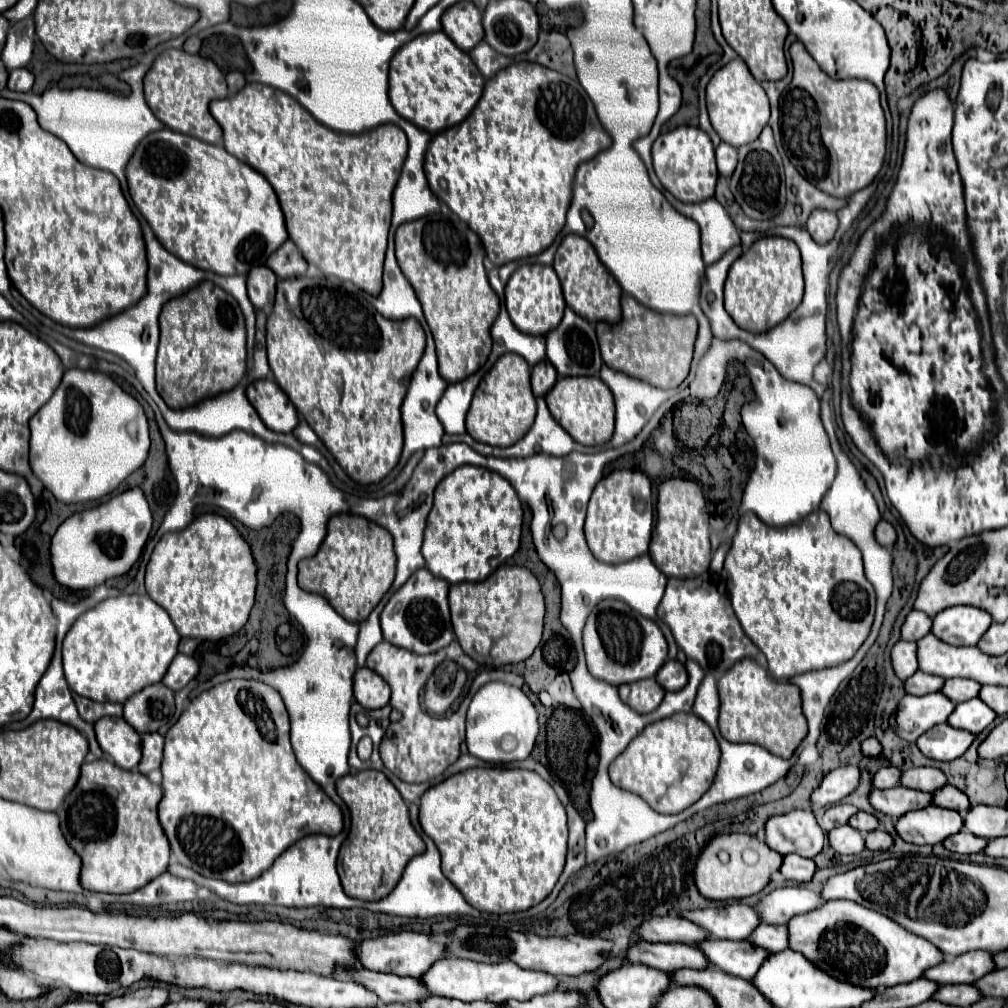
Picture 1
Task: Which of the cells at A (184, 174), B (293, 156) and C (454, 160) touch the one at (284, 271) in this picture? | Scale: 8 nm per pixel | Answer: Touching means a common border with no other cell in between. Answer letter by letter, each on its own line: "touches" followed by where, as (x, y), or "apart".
A: touches (274, 251)
B: touches (300, 251)
C: apart

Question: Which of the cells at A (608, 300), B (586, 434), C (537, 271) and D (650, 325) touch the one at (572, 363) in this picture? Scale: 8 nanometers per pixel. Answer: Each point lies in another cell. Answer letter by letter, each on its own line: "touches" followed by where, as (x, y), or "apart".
A: touches (579, 315)
B: touches (578, 375)
C: touches (558, 324)
D: touches (598, 344)

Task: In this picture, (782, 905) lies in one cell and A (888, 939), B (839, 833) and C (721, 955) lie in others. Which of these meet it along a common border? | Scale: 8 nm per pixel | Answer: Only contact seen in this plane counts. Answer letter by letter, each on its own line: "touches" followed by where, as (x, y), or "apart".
A: touches (804, 912)
B: apart
C: apart

